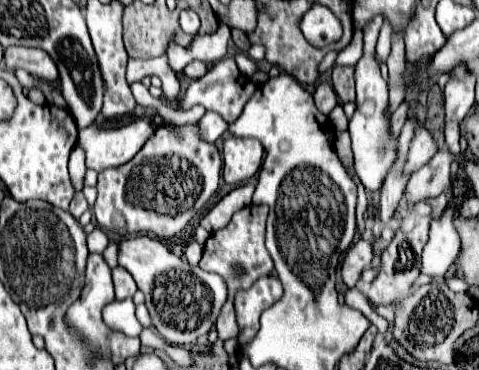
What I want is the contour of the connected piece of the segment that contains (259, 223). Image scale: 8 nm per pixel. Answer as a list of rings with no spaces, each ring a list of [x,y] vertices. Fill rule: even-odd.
[[[246,206],[240,212],[236,212],[230,220],[230,224],[218,232],[214,232],[206,244],[204,244],[204,254],[200,260],[202,270],[212,270],[228,280],[228,304],[224,304],[224,312],[220,314],[220,320],[216,322],[218,336],[220,340],[230,340],[240,336],[240,326],[236,322],[236,312],[234,312],[234,296],[240,290],[248,290],[260,276],[268,276],[274,272],[272,258],[268,256],[268,250],[264,246],[266,238],[266,216],[268,208],[266,206]],[[234,264],[242,264],[246,268],[246,274],[242,278],[234,276]]]

